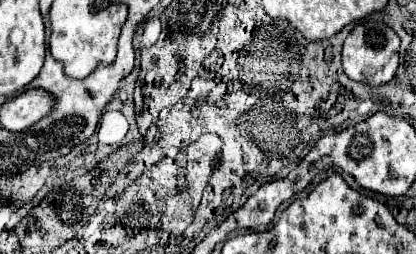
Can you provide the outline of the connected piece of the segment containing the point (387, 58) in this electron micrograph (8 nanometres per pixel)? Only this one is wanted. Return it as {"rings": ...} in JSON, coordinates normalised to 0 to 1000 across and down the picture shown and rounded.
{"rings":[[[913,83],[861,91],[827,161],[827,193],[822,193],[827,287],[846,319],[885,327],[899,343],[923,335],[947,303],[947,287],[957,272],[957,185],[962,185],[962,154],[933,98],[923,98]]]}

